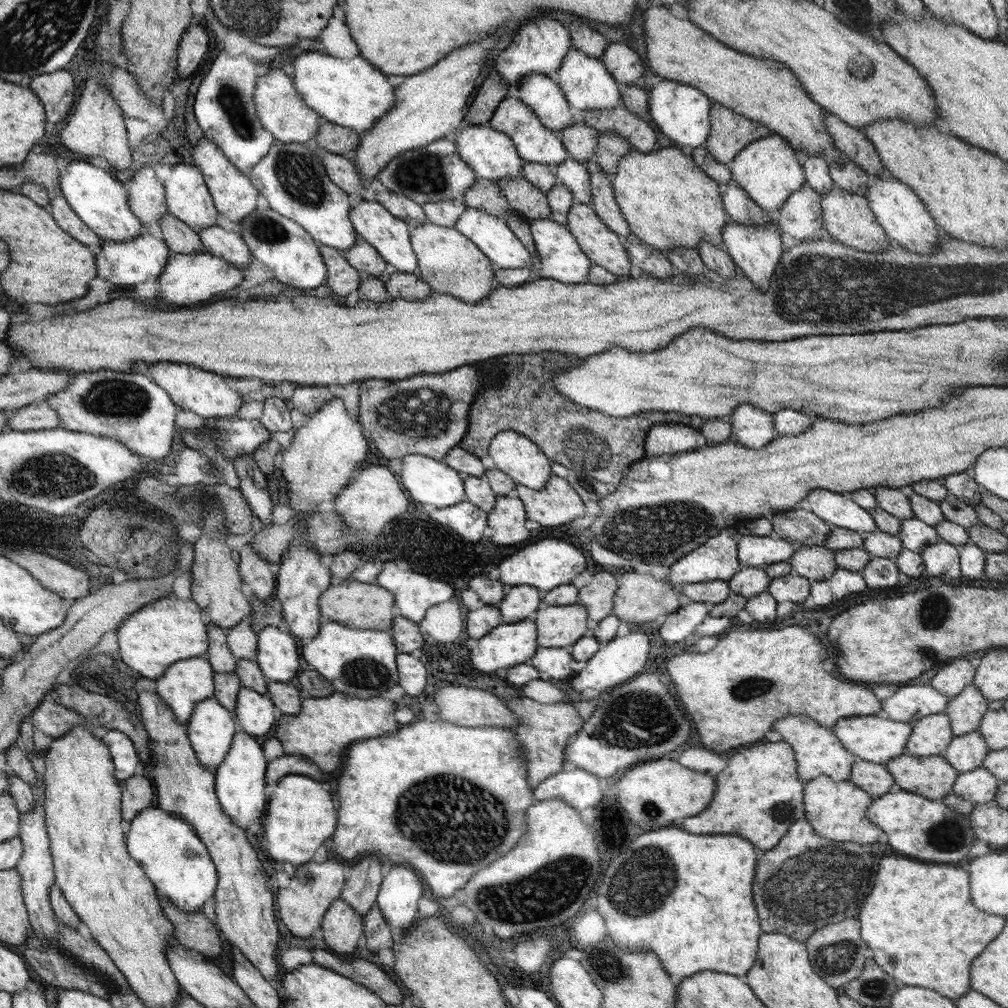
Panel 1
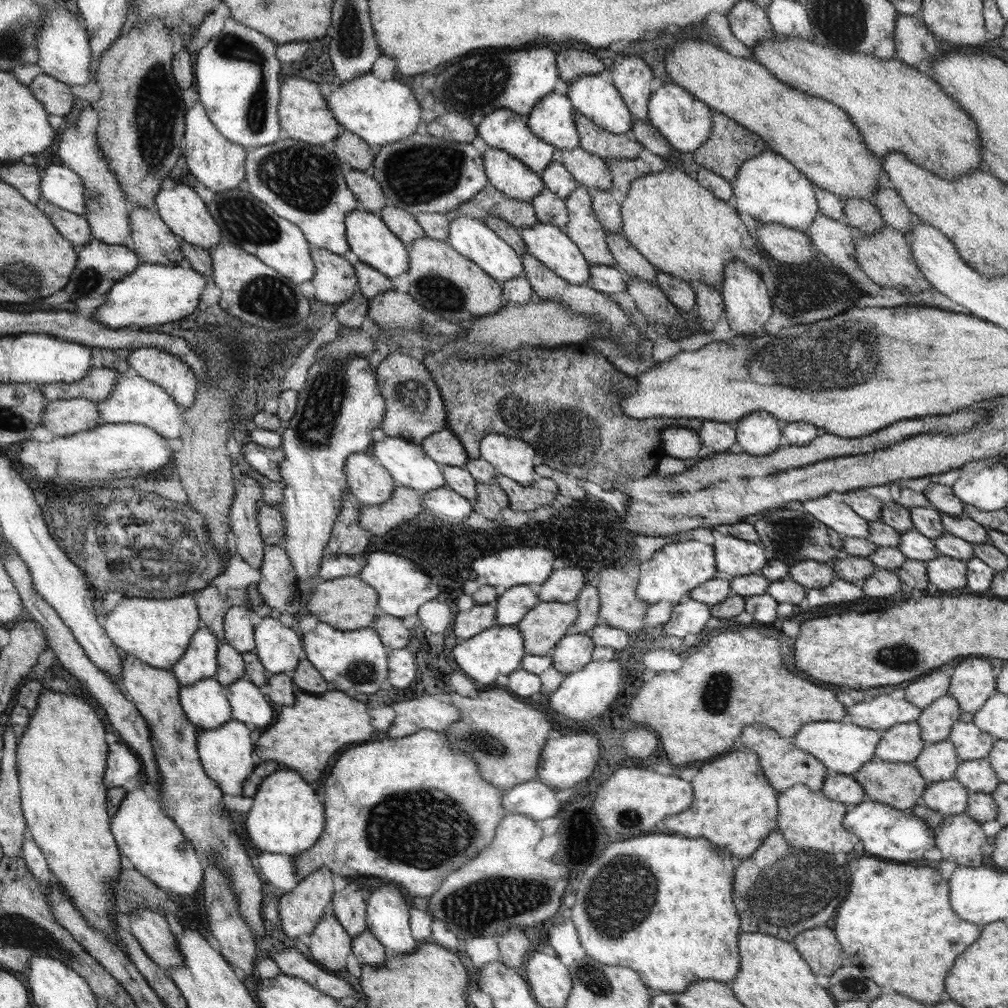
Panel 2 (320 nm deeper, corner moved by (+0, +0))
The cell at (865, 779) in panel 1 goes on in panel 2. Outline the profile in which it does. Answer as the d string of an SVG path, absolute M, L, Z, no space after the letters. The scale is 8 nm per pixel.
M836 774L826 777L823 780L821 791L826 798L846 805L857 805L868 799L861 784L850 774Z

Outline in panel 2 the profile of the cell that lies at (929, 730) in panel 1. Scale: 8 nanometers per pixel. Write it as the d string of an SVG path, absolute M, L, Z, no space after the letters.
M916 721L895 724L883 731L878 741L876 755L878 759L894 763L912 763L926 748L926 742L921 739L921 728Z

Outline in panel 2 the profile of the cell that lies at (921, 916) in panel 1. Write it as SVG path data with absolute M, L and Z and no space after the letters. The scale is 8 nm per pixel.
M864 856L852 872L850 896L846 896L830 925L844 954L858 960L858 967L866 978L886 991L902 993L920 1004L933 1006L945 998L945 978L955 958L978 940L981 931L980 925L962 920L951 909L949 892L949 880L944 879L938 869Z

